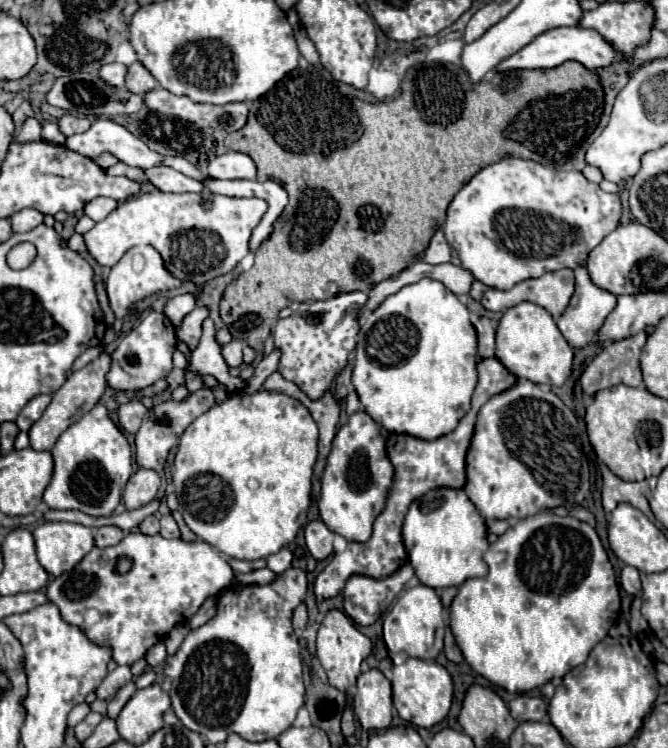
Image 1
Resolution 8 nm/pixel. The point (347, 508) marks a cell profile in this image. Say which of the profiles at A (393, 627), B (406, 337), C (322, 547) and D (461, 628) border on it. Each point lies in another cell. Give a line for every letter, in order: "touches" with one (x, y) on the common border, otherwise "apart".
A: apart
B: touches (375, 421)
C: touches (327, 526)
D: apart

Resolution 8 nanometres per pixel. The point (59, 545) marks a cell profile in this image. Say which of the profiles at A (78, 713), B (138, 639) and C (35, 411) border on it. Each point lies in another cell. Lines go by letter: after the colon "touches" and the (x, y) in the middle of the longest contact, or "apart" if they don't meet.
A: apart
B: touches (72, 568)
C: apart

